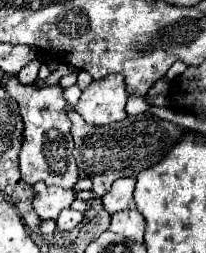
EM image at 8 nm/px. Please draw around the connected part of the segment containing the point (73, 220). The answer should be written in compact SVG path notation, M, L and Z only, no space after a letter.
M64 209L64 211L60 211L60 217L58 217L56 225L58 225L60 231L70 231L70 229L74 229L82 219L84 219L84 213L78 213L78 211L74 211L74 209Z

